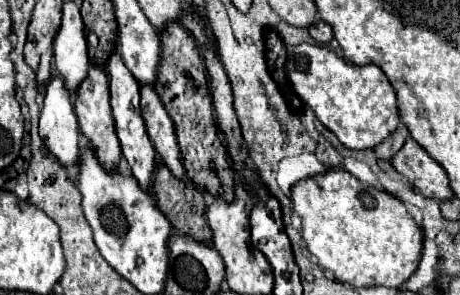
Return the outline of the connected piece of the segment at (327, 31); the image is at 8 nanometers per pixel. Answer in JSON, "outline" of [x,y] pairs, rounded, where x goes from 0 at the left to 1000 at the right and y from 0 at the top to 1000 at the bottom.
{"outline":[[[685,71],[676,92],[672,92],[672,112],[676,125],[698,146],[698,153],[711,153],[720,132],[724,132],[724,105],[720,92],[707,78],[707,71]]]}

